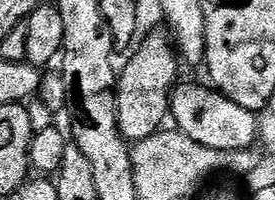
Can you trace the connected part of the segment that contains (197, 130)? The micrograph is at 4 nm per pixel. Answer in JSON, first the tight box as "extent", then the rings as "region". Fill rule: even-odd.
{"extent":[170,82,258,150],"region":[[[180,82],[171,95],[170,114],[176,128],[193,141],[213,150],[251,149],[258,138],[258,116],[256,112],[237,105],[212,86]]]}

